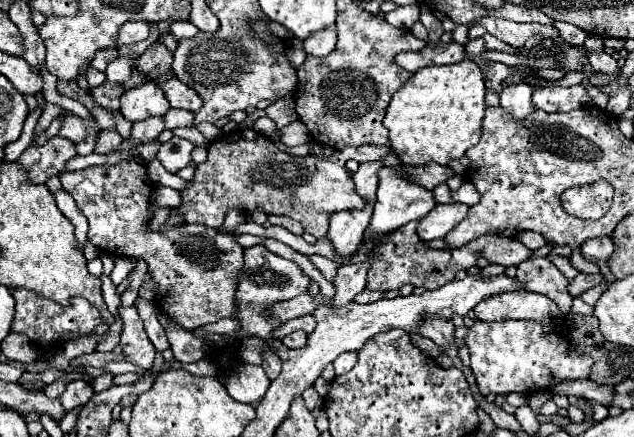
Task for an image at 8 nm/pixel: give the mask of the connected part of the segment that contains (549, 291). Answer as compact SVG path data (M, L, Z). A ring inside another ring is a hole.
M527 259L515 267L509 267L505 273L509 277L523 281L527 291L547 295L557 303L559 309L563 309L563 313L569 313L569 307L573 301L571 295L567 293L569 281L549 259L533 259L533 261Z

